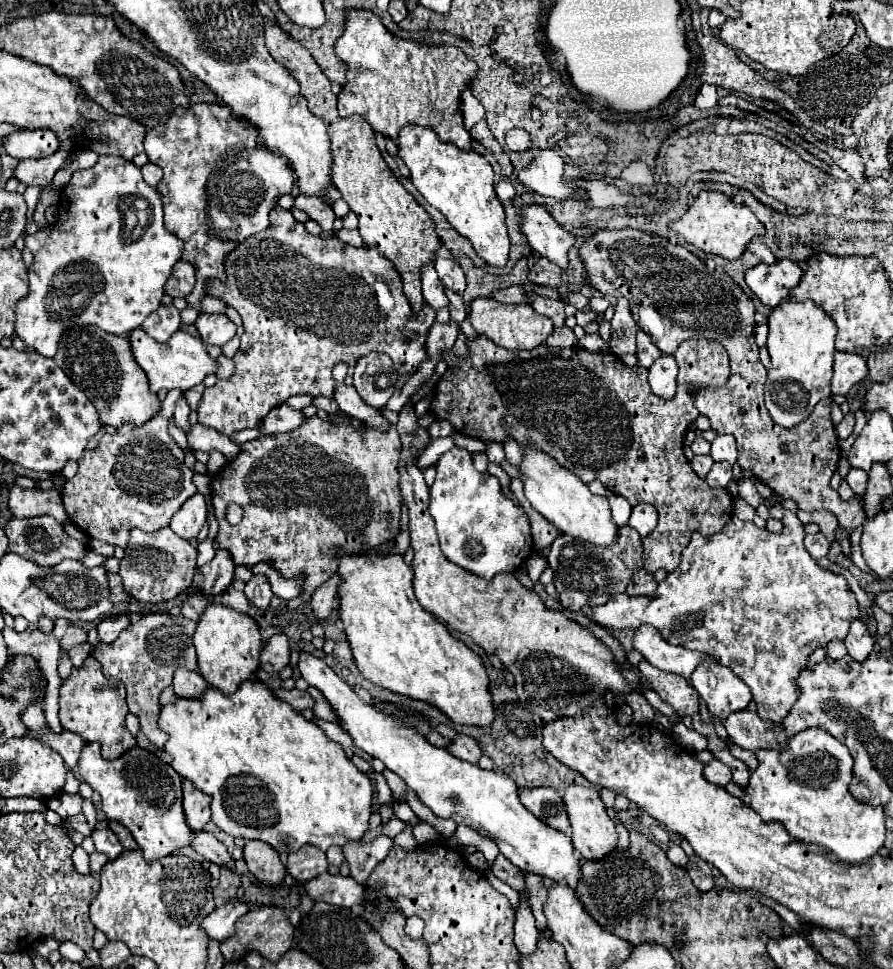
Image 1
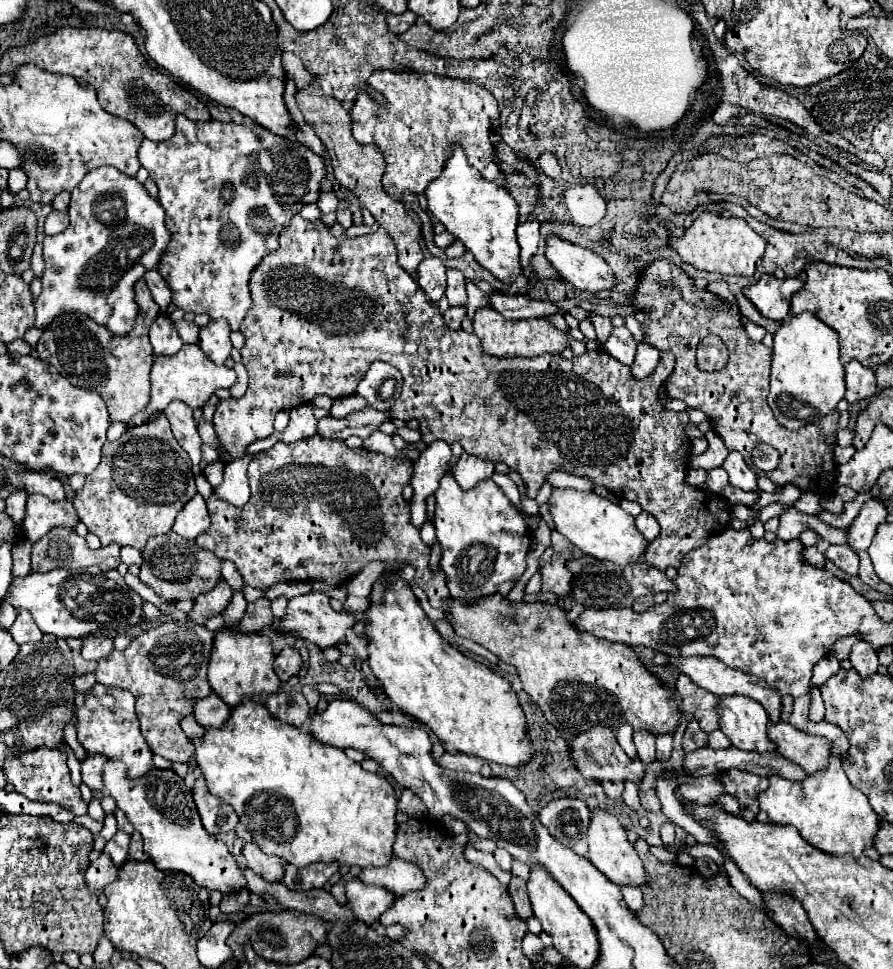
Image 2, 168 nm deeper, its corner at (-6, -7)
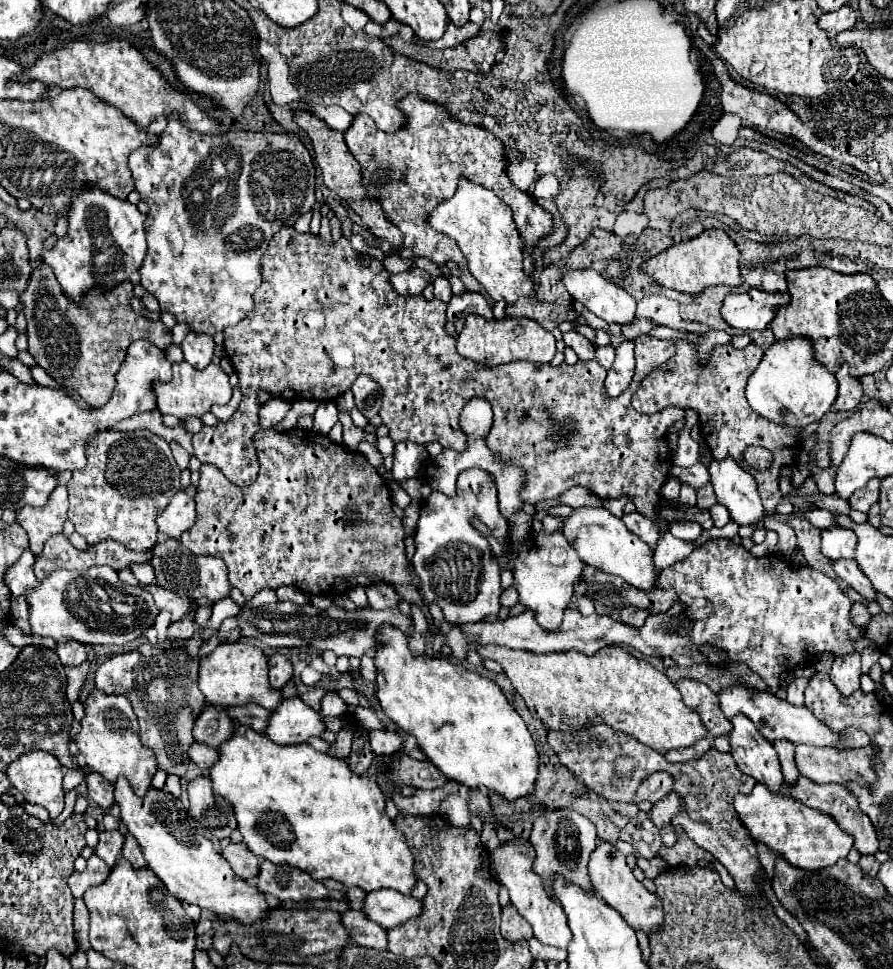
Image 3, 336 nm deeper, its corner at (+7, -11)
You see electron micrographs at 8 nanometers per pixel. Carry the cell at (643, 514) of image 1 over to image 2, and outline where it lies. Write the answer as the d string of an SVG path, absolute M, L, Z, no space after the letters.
M642 511L642 513L636 517L636 527L638 527L638 531L644 535L646 541L654 541L654 539L658 537L658 533L660 533L660 525L658 525L656 517L650 515L650 513L646 513L646 511Z

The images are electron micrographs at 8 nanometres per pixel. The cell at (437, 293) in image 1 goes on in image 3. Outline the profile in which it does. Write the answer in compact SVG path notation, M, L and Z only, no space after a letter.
M413 265L409 271L391 275L389 281L399 295L419 295L425 289L425 285L431 281L431 277L417 265Z

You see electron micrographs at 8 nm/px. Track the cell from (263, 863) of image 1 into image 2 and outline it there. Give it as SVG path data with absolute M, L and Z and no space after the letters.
M246 843L242 849L242 855L246 859L246 867L250 867L254 873L264 877L266 881L282 881L284 877L284 863L276 855L266 855L256 843Z

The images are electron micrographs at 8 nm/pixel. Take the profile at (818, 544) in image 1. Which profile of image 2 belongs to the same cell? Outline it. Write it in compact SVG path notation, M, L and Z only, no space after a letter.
M830 545L824 551L824 557L830 559L836 567L840 567L842 571L846 571L848 575L856 575L858 573L858 557L846 545Z

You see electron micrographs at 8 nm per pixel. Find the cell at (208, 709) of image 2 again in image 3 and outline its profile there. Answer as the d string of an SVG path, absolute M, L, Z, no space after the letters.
M205 707L203 713L199 715L199 719L195 721L193 735L195 735L197 743L205 743L205 745L217 749L221 745L221 741L231 737L233 729L235 727L223 709Z

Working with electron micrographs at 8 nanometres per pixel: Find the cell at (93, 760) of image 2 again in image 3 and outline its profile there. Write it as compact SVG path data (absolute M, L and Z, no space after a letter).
M89 771L85 779L87 779L87 793L89 793L89 797L103 809L103 813L109 813L109 809L115 803L113 785L105 777L95 773L95 771Z

